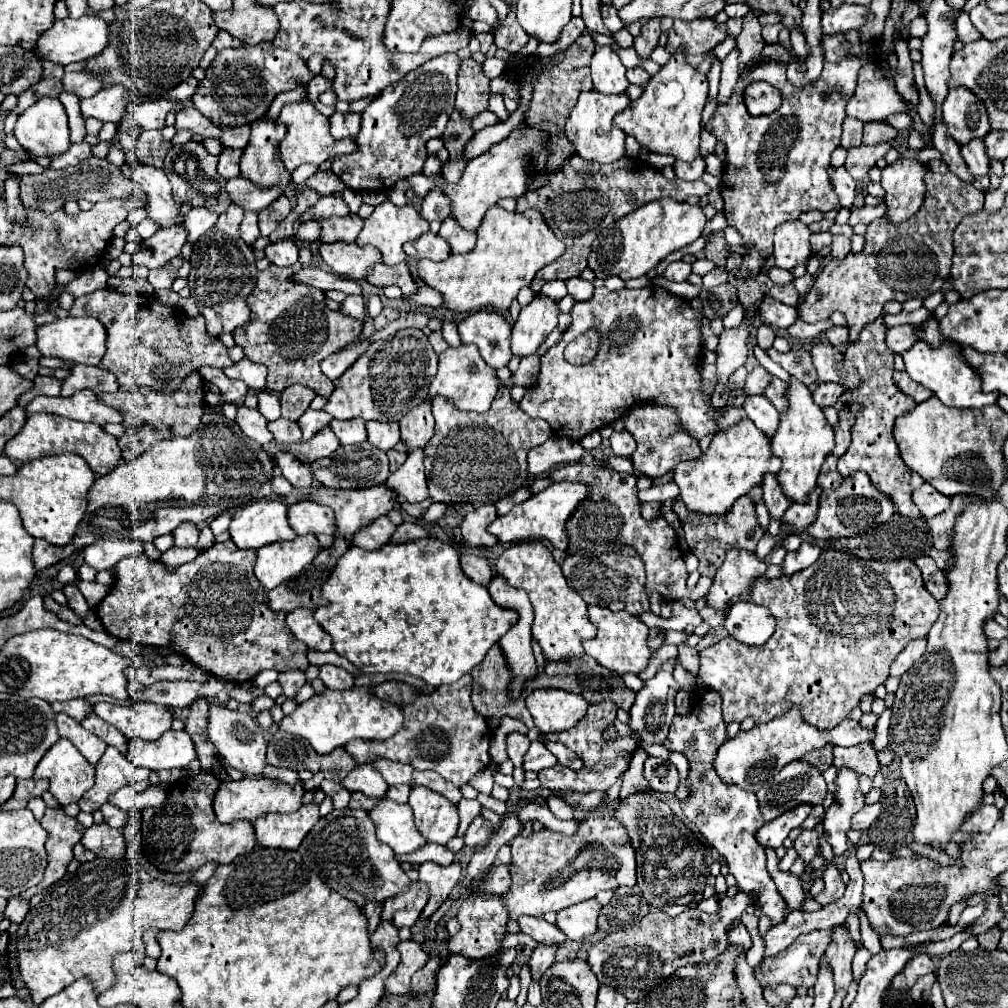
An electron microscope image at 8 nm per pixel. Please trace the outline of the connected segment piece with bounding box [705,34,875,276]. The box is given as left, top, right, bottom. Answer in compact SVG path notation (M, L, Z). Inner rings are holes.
M825 34L825 36L821 36L821 48L825 52L823 54L823 72L815 82L797 88L785 76L787 64L775 62L775 60L759 60L755 70L739 76L731 98L725 104L719 104L713 118L705 124L705 130L711 132L725 146L725 168L723 168L723 176L721 176L721 196L725 200L723 214L725 214L729 226L739 230L739 234L743 236L743 244L747 246L747 256L743 258L743 264L741 264L743 276L759 274L761 258L771 254L773 232L781 222L795 220L795 218L799 218L799 214L809 212L809 210L829 212L831 208L839 206L837 194L833 192L833 186L831 186L831 180L827 174L829 160L831 160L831 152L839 146L841 124L845 118L845 106L855 92L857 74L863 64L873 60L875 46L871 42L861 42L863 54L855 56L849 52L849 42L845 40L845 34ZM753 80L765 80L783 92L783 104L779 110L775 110L769 116L751 116L747 112L741 94L743 94L743 88L747 84L751 84Z

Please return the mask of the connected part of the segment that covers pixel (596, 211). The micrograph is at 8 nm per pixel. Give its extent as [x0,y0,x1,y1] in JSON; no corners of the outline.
[517,154,711,294]

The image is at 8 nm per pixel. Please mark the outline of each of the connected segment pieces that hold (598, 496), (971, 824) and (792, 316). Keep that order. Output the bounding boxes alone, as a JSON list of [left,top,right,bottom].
[[551,462,713,600],[961,806,1001,834],[759,296,797,328]]

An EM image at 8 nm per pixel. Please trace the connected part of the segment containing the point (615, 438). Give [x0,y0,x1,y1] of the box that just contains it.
[609,430,635,458]

